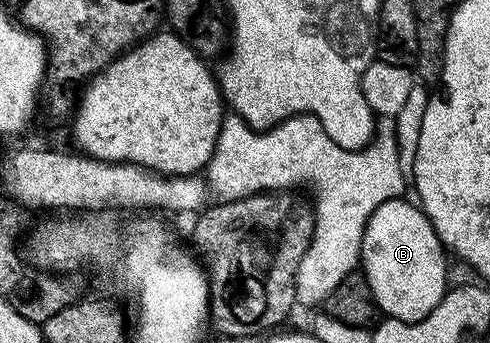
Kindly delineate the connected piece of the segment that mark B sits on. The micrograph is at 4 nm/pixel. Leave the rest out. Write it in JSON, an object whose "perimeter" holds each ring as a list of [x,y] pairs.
{"perimeter":[[[403,196],[390,199],[382,203],[370,215],[366,223],[366,231],[362,235],[362,245],[360,247],[359,268],[364,274],[364,278],[370,283],[370,291],[376,300],[381,314],[385,318],[393,317],[399,321],[421,321],[438,307],[438,303],[443,299],[446,290],[449,288],[448,282],[448,261],[444,244],[438,239],[430,219],[424,214],[424,210],[419,204],[404,201]]]}

